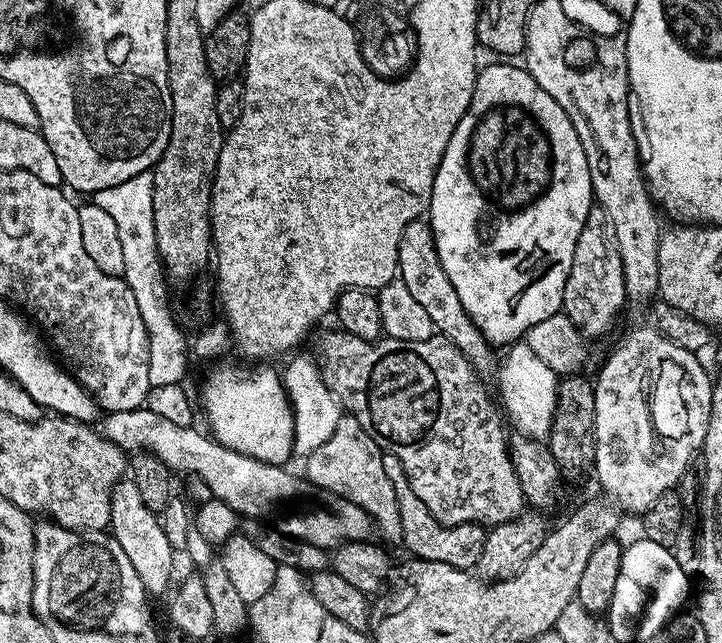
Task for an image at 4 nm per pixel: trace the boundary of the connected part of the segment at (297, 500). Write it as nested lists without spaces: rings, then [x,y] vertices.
[[[147,406],[107,413],[99,421],[98,431],[125,454],[157,456],[166,462],[173,474],[185,472],[188,476],[197,476],[212,491],[209,493],[215,499],[226,502],[226,506],[234,506],[241,517],[267,522],[277,532],[285,532],[296,540],[305,540],[325,550],[335,550],[345,544],[367,541],[371,537],[368,535],[373,535],[372,519],[366,510],[362,510],[362,506],[354,506],[354,502],[319,488],[303,475],[295,476],[287,472],[287,467],[238,454],[219,444],[211,435],[203,431],[200,433],[196,426],[177,426],[175,422],[154,414]]]

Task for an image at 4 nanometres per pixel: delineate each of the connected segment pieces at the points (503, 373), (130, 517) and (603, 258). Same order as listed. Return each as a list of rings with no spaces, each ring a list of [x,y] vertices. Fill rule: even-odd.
[[[526,342],[513,343],[507,352],[506,358],[501,359],[497,371],[497,374],[499,373],[498,390],[503,402],[501,402],[503,411],[509,421],[513,420],[516,426],[515,431],[519,435],[541,442],[547,441],[552,432],[560,378],[546,362],[533,354]]]
[[[131,478],[121,480],[112,491],[110,528],[118,546],[122,546],[123,552],[126,553],[126,558],[130,558],[130,566],[134,566],[138,578],[142,578],[145,592],[153,597],[162,595],[164,591],[167,593],[168,583],[172,580],[174,549],[170,542],[166,542],[166,534],[162,534],[160,523],[154,522],[154,513],[138,498],[138,486],[134,486]]]
[[[593,206],[574,246],[574,262],[566,278],[562,311],[568,315],[581,336],[593,338],[592,336],[606,335],[615,326],[616,315],[623,310],[624,300],[628,299],[616,237],[612,234],[608,217],[603,210]]]

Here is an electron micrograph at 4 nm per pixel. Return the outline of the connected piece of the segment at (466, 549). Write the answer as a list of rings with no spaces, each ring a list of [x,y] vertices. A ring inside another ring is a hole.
[[[384,453],[382,467],[386,475],[390,477],[390,486],[394,486],[394,498],[398,498],[398,519],[402,522],[403,547],[409,548],[411,555],[418,560],[429,560],[430,562],[446,562],[455,568],[465,570],[475,569],[479,555],[482,554],[482,546],[486,546],[488,537],[485,525],[482,524],[459,524],[448,526],[438,522],[418,494],[410,486],[406,478],[406,470],[402,470],[402,462],[394,458],[394,454]]]

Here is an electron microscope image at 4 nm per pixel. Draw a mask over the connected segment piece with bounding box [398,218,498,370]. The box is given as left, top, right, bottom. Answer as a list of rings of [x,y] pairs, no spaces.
[[[421,218],[410,222],[403,231],[403,238],[398,248],[398,279],[410,290],[410,295],[430,314],[430,322],[434,322],[437,333],[451,340],[458,346],[460,353],[469,360],[473,368],[495,369],[498,356],[495,356],[493,345],[480,333],[478,326],[466,314],[466,306],[462,306],[462,298],[458,298],[458,290],[454,290],[454,282],[446,278],[446,270],[442,270],[442,262],[438,258],[438,250],[434,242],[432,225]]]

